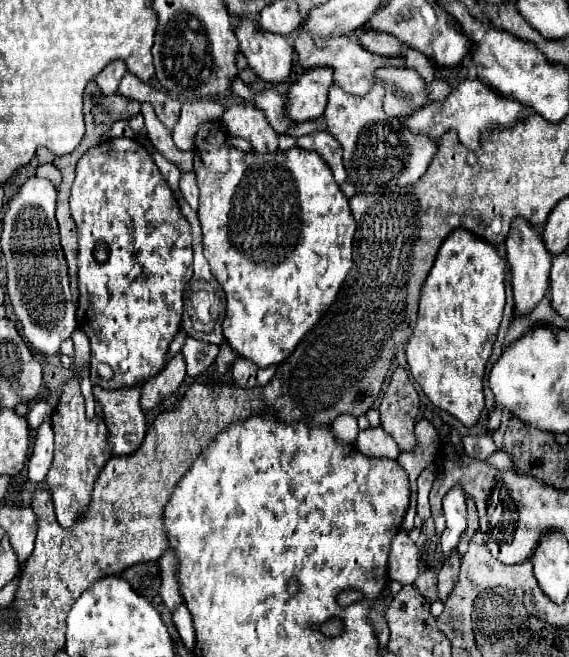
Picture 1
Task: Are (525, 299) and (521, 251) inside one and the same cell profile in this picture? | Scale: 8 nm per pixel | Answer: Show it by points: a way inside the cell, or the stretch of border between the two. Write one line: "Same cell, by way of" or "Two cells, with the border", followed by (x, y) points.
Same cell, by way of (521, 275)

